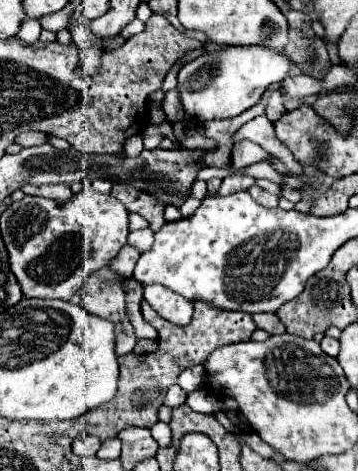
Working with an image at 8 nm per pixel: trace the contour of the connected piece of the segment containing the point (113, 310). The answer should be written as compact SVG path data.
M109 266L99 268L93 272L85 284L79 288L79 298L81 306L95 316L101 316L105 320L111 320L115 324L117 332L117 346L115 352L117 356L133 352L137 344L135 330L125 314L123 302L125 302L125 282L121 274L113 272Z

